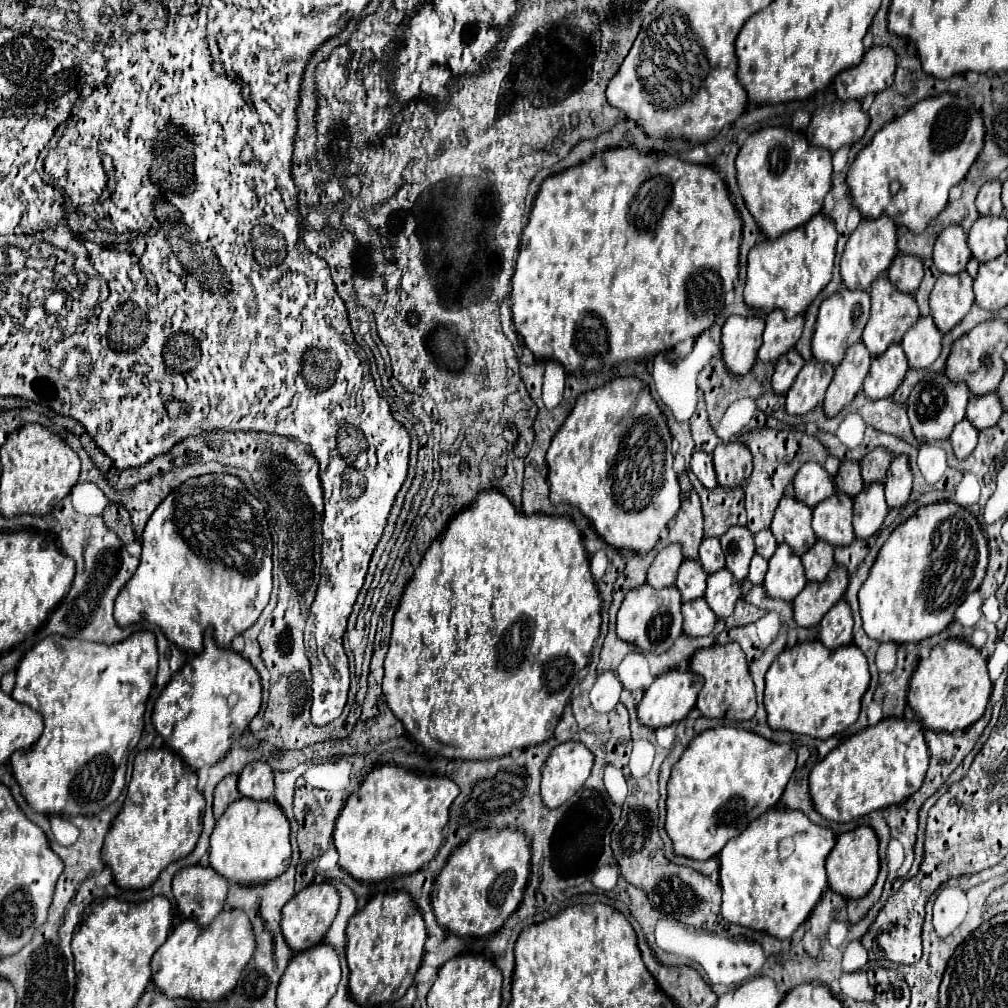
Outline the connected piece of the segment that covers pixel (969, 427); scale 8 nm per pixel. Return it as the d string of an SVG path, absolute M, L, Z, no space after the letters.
M967 418L961 420L961 422L953 428L949 440L951 440L953 452L955 452L955 456L957 456L959 460L967 458L967 456L975 450L975 446L977 446L977 436L979 436L979 430L973 428L973 424L971 424Z

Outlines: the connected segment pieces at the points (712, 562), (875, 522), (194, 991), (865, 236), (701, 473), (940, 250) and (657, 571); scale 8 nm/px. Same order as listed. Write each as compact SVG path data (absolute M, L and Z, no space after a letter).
M705 538L699 546L699 562L707 574L715 574L725 568L725 556L719 544L719 538Z
M881 482L867 484L853 500L855 500L855 514L853 514L855 536L869 538L881 528L889 512L889 506L885 504L883 496L883 484Z
M239 908L221 910L209 928L201 928L195 920L183 920L161 944L151 958L153 982L169 998L193 998L215 1002L231 992L255 952L253 926Z
M881 216L875 220L863 218L855 232L849 236L845 252L841 256L841 276L843 284L849 290L867 290L875 278L879 278L891 266L897 254L897 224L889 216Z
M699 450L693 452L693 456L691 456L691 470L701 480L701 484L705 488L715 488L717 486L711 454L705 454L705 452L699 452Z
M961 226L945 228L939 234L933 252L933 262L937 270L945 274L959 274L961 270L965 270L969 258L971 258L971 250L967 244L965 230Z
M669 544L665 546L653 560L649 574L647 574L647 582L653 588L665 588L665 586L673 586L675 578L677 578L677 570L681 566L681 562L685 560L681 546L679 544Z

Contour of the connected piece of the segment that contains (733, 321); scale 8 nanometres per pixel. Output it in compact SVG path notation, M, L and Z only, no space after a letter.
M729 316L721 330L723 360L727 368L735 374L745 374L751 370L757 350L761 346L761 334L765 320L759 316Z

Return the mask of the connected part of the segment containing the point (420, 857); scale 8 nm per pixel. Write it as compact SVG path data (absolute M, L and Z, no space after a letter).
M393 764L373 768L365 782L349 796L337 818L333 836L339 852L339 866L363 882L379 882L387 876L403 876L421 870L443 844L443 828L447 826L449 806L457 798L457 792L457 784L445 776L423 776Z

